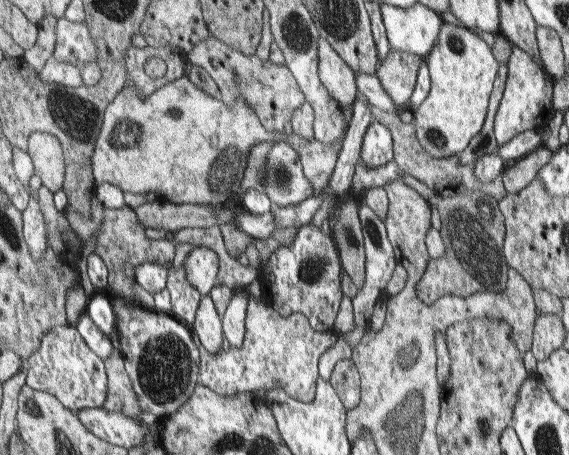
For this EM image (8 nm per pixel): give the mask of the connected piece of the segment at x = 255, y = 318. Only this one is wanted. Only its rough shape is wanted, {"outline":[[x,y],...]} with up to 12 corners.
{"outline":[[249,300],[243,346],[199,347],[197,384],[315,399],[337,341],[302,312]]}

